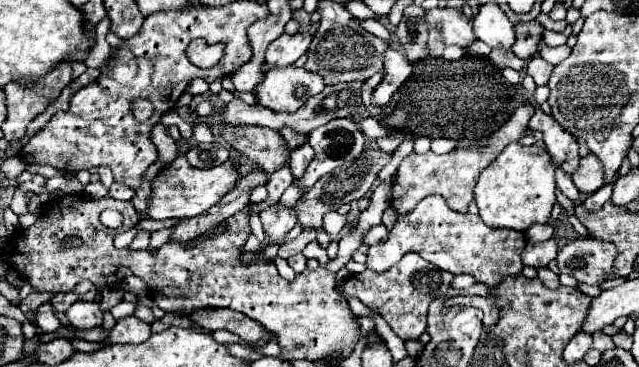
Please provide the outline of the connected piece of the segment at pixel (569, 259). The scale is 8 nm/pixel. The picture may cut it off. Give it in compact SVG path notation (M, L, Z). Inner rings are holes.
M577 237L559 249L555 261L561 273L567 273L587 285L599 285L605 281L605 275L611 273L615 255L617 249L613 243Z

